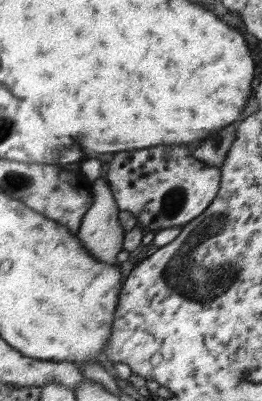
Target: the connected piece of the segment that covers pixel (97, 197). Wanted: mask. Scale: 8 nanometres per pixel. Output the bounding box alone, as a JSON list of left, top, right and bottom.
[77,177,126,265]

